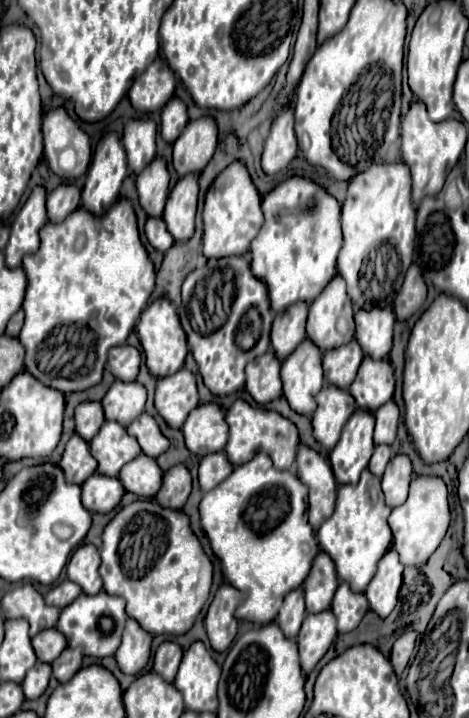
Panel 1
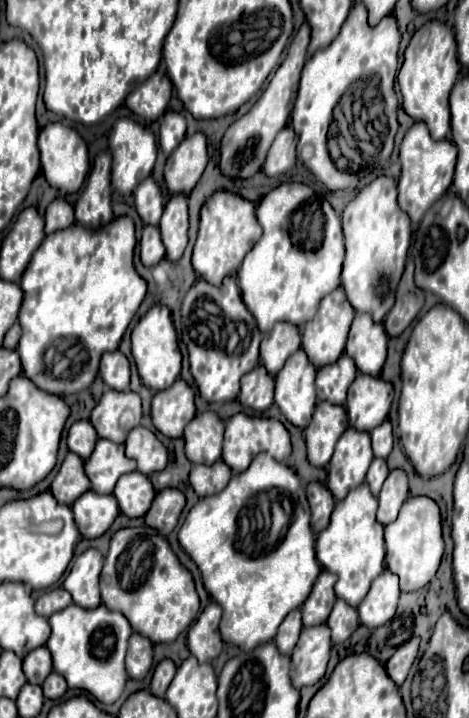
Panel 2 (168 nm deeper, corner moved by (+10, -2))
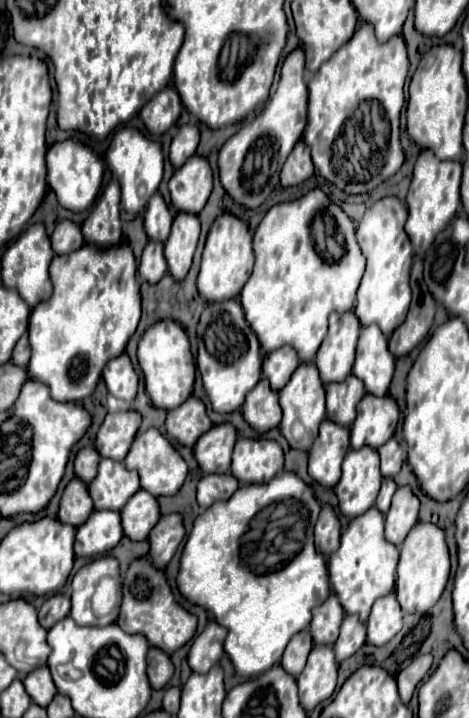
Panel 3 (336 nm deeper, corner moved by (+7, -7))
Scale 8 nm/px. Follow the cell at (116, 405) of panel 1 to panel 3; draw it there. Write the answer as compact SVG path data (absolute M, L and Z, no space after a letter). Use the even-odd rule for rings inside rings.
M137 411L109 413L95 439L95 449L99 451L99 455L115 461L123 461L135 439L139 423L141 423L141 415Z

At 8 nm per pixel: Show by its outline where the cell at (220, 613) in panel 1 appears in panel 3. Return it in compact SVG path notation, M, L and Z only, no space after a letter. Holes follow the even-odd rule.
M211 621L207 629L193 641L189 657L187 657L193 673L209 673L209 669L219 663L223 655L225 635L227 631L215 621Z

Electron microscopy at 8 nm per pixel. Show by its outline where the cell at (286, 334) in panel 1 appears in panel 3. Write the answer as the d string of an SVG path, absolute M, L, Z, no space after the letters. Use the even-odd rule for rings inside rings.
M279 347L265 355L263 359L263 375L273 385L273 391L279 391L285 387L285 381L293 375L293 371L299 365L299 357L293 351L293 347Z

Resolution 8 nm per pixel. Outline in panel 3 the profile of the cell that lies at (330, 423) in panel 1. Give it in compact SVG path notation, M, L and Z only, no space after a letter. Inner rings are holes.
M325 419L319 427L319 437L309 451L311 479L333 489L341 479L341 461L349 447L349 429Z

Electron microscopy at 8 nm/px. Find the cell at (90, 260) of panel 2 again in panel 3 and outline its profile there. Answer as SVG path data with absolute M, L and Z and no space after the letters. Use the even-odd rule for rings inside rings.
M83 245L77 253L51 261L53 295L39 303L29 319L29 377L49 385L55 401L81 401L95 391L109 359L125 351L141 319L137 263L129 245L97 249Z

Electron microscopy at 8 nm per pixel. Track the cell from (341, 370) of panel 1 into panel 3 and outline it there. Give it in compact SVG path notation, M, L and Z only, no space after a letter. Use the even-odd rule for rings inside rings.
M349 375L343 383L329 383L327 391L327 419L349 427L355 417L355 407L365 397L365 385L355 375Z

